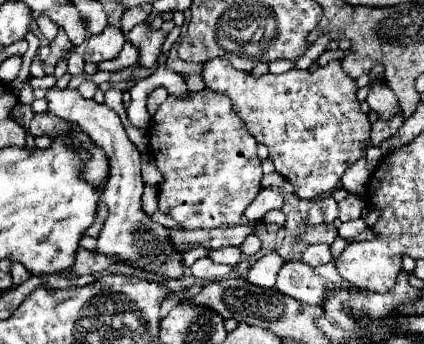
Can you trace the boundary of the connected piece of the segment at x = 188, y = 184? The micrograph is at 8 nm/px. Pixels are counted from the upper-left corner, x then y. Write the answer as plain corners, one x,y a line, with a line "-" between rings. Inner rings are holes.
202,89
202,91
188,91
184,97
174,97
170,95
156,111
156,115
152,117
150,125
148,125
148,133
150,133
150,153
154,157
154,163
158,167
158,171
162,173
162,181
158,183
158,211
160,213
166,213
170,215
174,221
178,221
180,227
184,229
204,229
204,227
228,227
228,225
238,225
244,217
244,211
246,207
254,201
254,197
260,193
262,185
262,159
258,159
258,153
256,153
256,139
252,139
248,127
244,127
244,121
240,121
240,115
238,111
232,107
232,101
228,99
228,95
224,93
218,93
218,91
210,91
210,89

